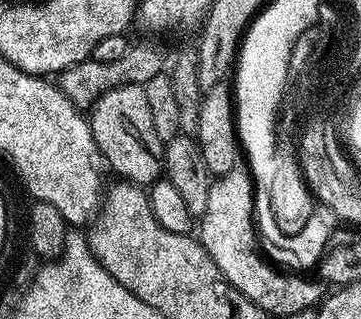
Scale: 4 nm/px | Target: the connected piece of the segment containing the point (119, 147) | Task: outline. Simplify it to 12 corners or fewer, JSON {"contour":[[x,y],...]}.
{"contour":[[117,85],[90,106],[93,139],[124,182],[160,180],[142,85]]}

